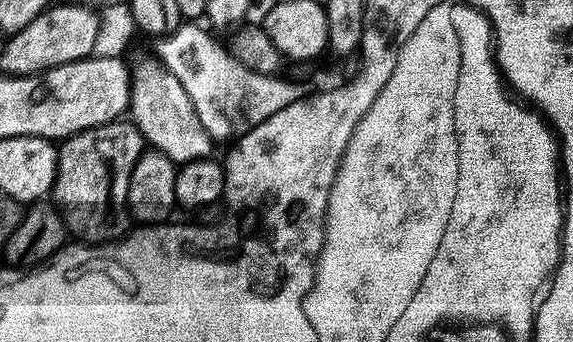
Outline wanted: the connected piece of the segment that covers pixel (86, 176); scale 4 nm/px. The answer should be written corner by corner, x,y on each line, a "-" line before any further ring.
117,119
111,124
102,124
84,132
76,132
74,136
68,136
66,140
62,141
57,148
55,181
51,185
50,195
53,197
55,207
59,209
63,223
67,225
68,233
79,239
76,241
87,246
106,244
120,239
117,235
117,226
115,226
119,218
117,218
117,210
113,206
113,168
111,168
111,162
99,162
99,152
95,154
95,150
91,148
91,142
95,142
95,138
111,138
111,136
129,136
129,138
135,138
135,142
137,142
138,128
134,123
123,123
122,119

